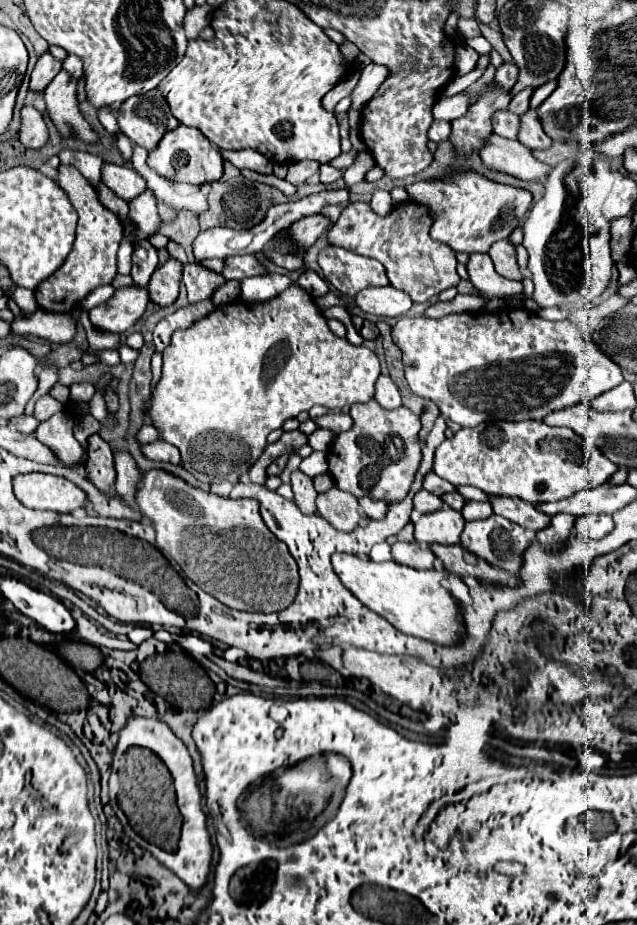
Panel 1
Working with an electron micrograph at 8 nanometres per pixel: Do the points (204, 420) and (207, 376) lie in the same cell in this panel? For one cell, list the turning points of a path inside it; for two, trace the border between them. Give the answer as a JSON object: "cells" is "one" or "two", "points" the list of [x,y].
{"cells":"one","points":[[213,389]]}

